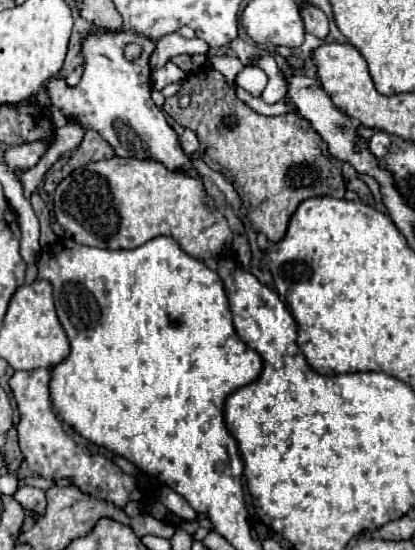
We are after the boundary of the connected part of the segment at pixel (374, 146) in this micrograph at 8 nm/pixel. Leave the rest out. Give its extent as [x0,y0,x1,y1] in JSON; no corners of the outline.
[368,133,390,159]

